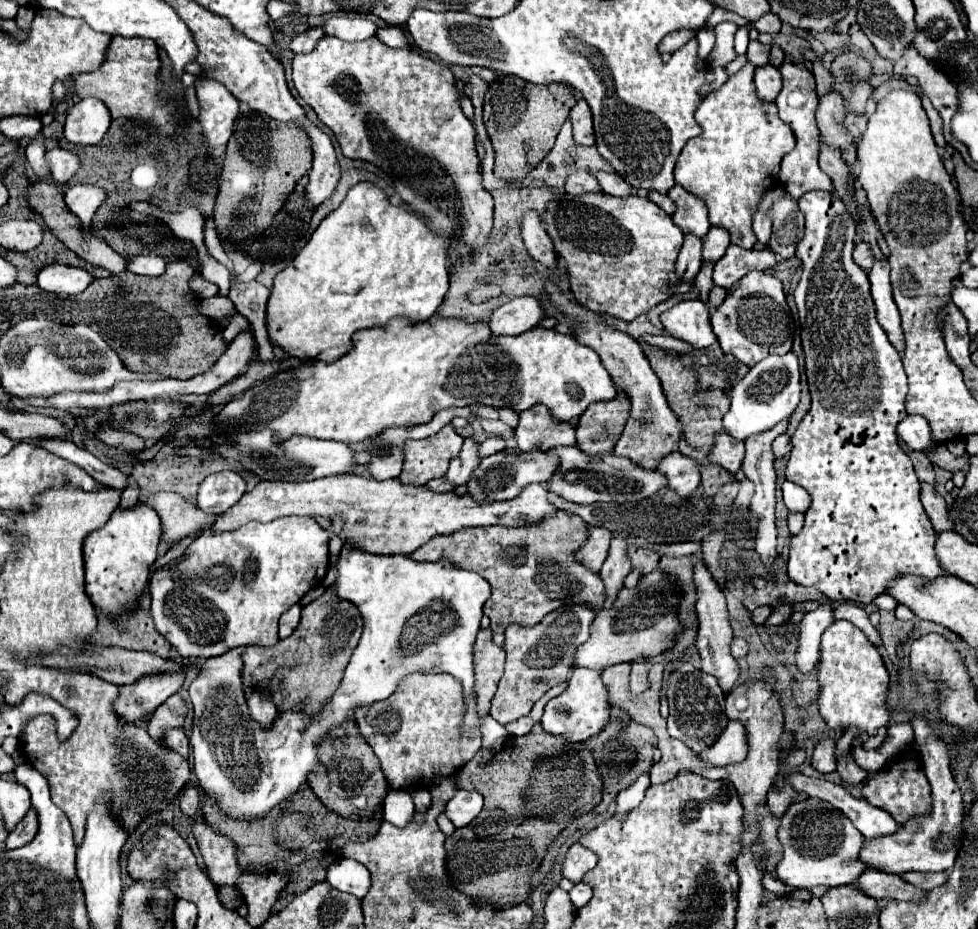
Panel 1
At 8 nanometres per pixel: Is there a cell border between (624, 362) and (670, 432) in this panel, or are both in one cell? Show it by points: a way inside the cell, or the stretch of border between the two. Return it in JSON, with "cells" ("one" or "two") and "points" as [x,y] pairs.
{"cells":"one","points":[[654,394]]}

